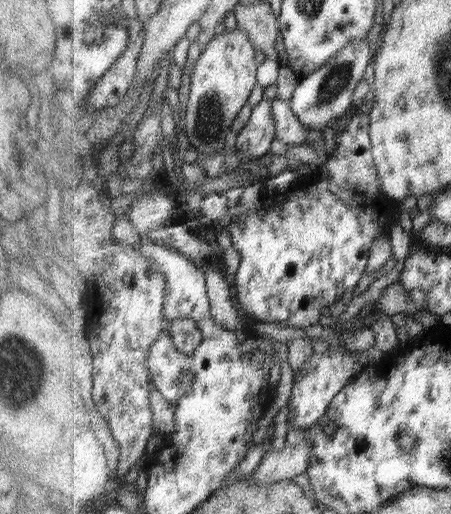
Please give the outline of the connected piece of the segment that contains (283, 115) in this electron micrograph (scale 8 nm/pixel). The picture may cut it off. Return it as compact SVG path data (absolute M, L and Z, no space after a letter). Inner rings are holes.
M276 97L273 100L273 114L276 122L277 137L288 145L308 145L305 125L296 113L292 111L291 101Z

